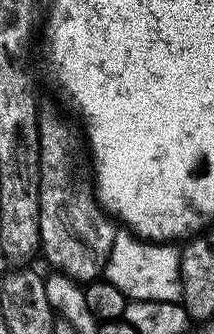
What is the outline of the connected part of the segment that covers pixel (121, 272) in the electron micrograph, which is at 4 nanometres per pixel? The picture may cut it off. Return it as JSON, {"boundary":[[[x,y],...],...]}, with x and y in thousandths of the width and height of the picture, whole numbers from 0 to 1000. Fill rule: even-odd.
{"boundary":[[[612,695],[547,698],[481,829],[528,844],[607,898],[841,904],[860,889],[860,844],[841,832],[846,751],[822,743],[762,725],[678,725]]]}

